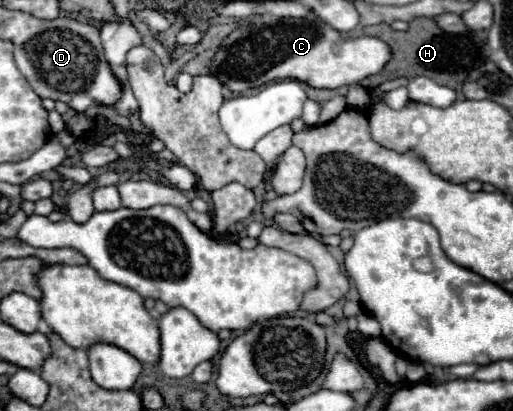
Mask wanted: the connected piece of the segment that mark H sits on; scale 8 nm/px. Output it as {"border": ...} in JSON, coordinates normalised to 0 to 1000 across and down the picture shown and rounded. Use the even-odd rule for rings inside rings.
{"border":[[[811,44],[811,49],[803,49],[799,68],[791,78],[768,78],[756,58],[737,58],[737,63],[710,68],[710,83],[749,97],[764,122],[764,141],[745,165],[745,175],[737,175],[733,185],[717,185],[706,200],[710,214],[717,214],[717,219],[729,219],[737,204],[745,204],[752,195],[768,195],[768,190],[830,185],[830,190],[838,190],[838,195],[846,195],[854,204],[877,209],[881,219],[893,224],[893,243],[904,243],[901,204],[904,204],[912,175],[943,151],[940,117],[924,102],[924,92],[916,83],[901,83],[901,88],[869,83],[869,78],[862,78],[854,68],[854,58],[842,44]]]}

